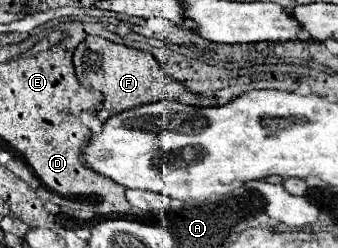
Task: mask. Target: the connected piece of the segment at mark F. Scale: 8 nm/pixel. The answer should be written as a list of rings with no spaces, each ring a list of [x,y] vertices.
[[[88,36],[84,38],[76,52],[74,52],[74,68],[78,74],[78,80],[84,88],[100,90],[104,94],[104,110],[98,112],[98,118],[104,122],[112,114],[152,104],[158,100],[176,100],[192,106],[214,106],[216,100],[212,96],[196,96],[188,92],[182,84],[174,82],[166,72],[162,72],[162,66],[158,60],[144,50],[134,50],[116,42],[110,42],[102,36]]]

